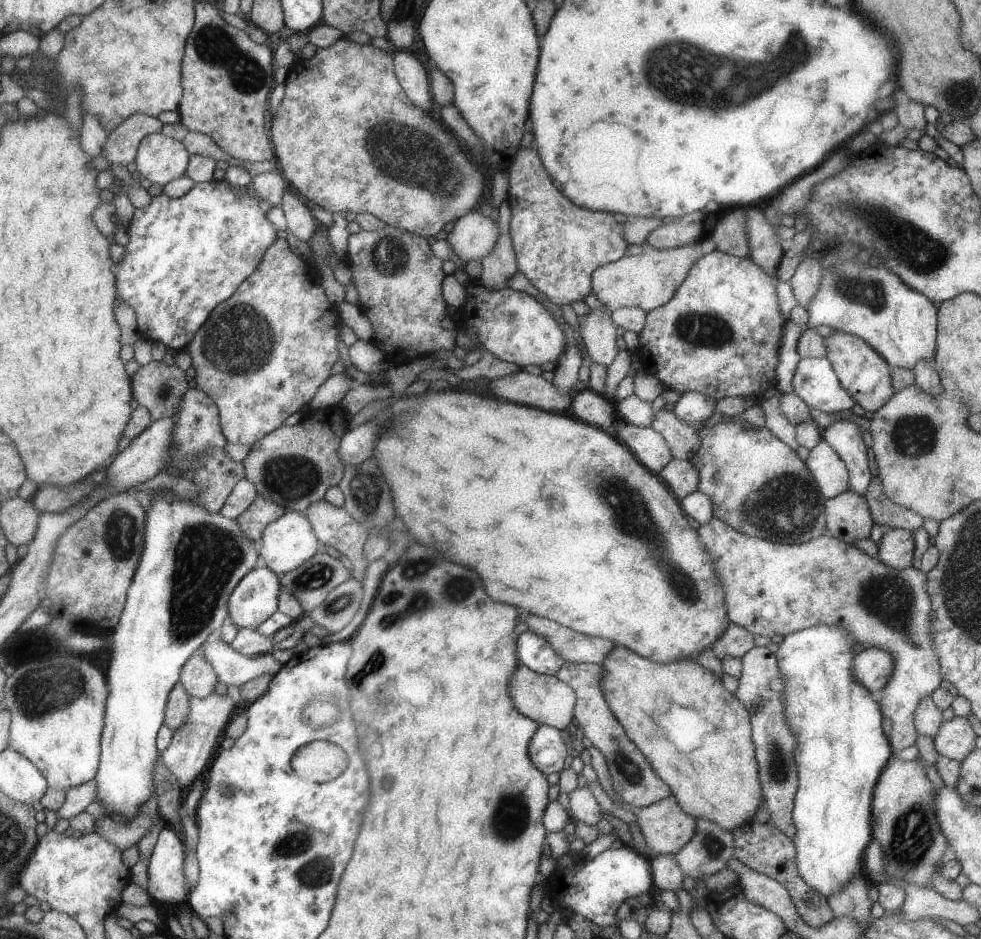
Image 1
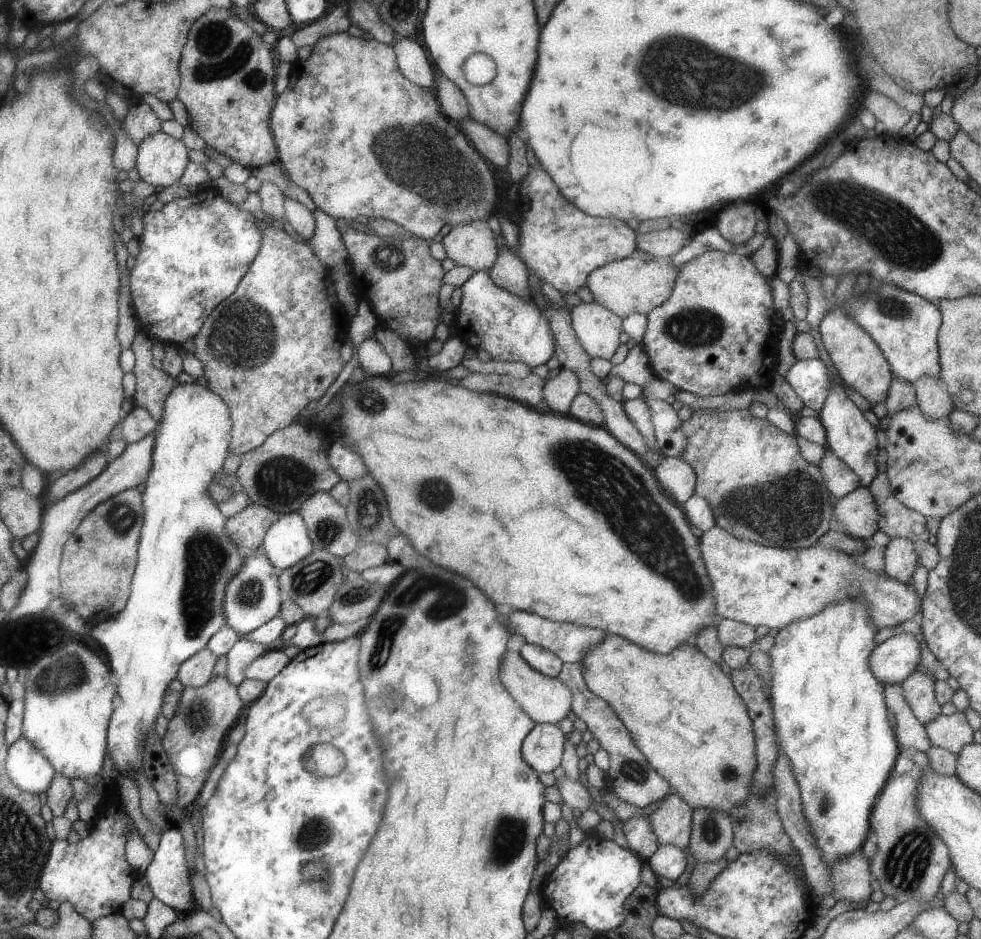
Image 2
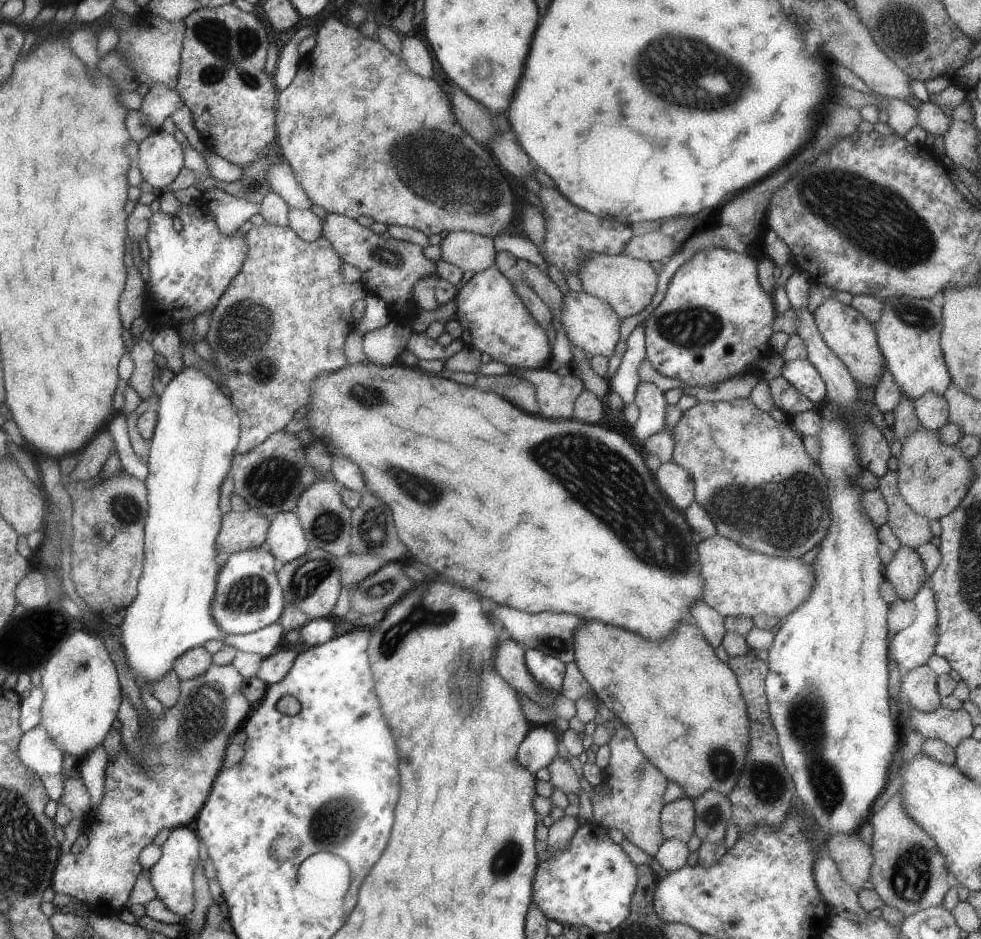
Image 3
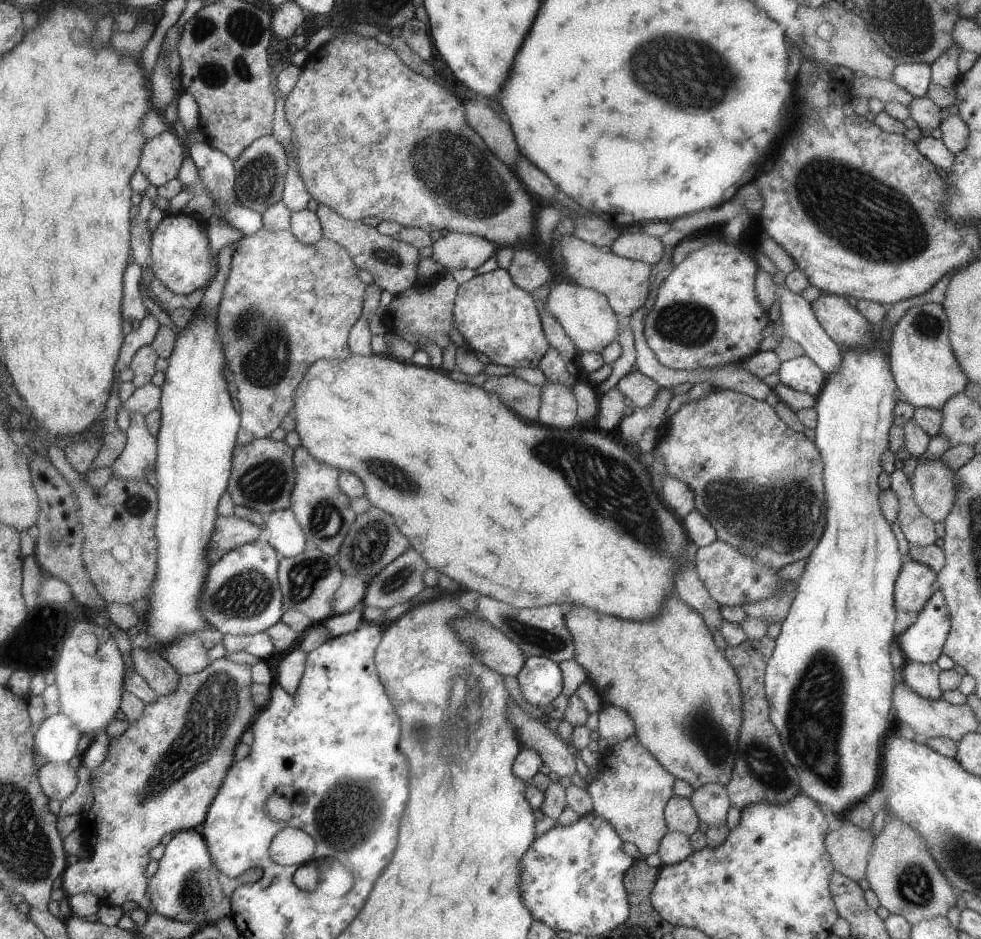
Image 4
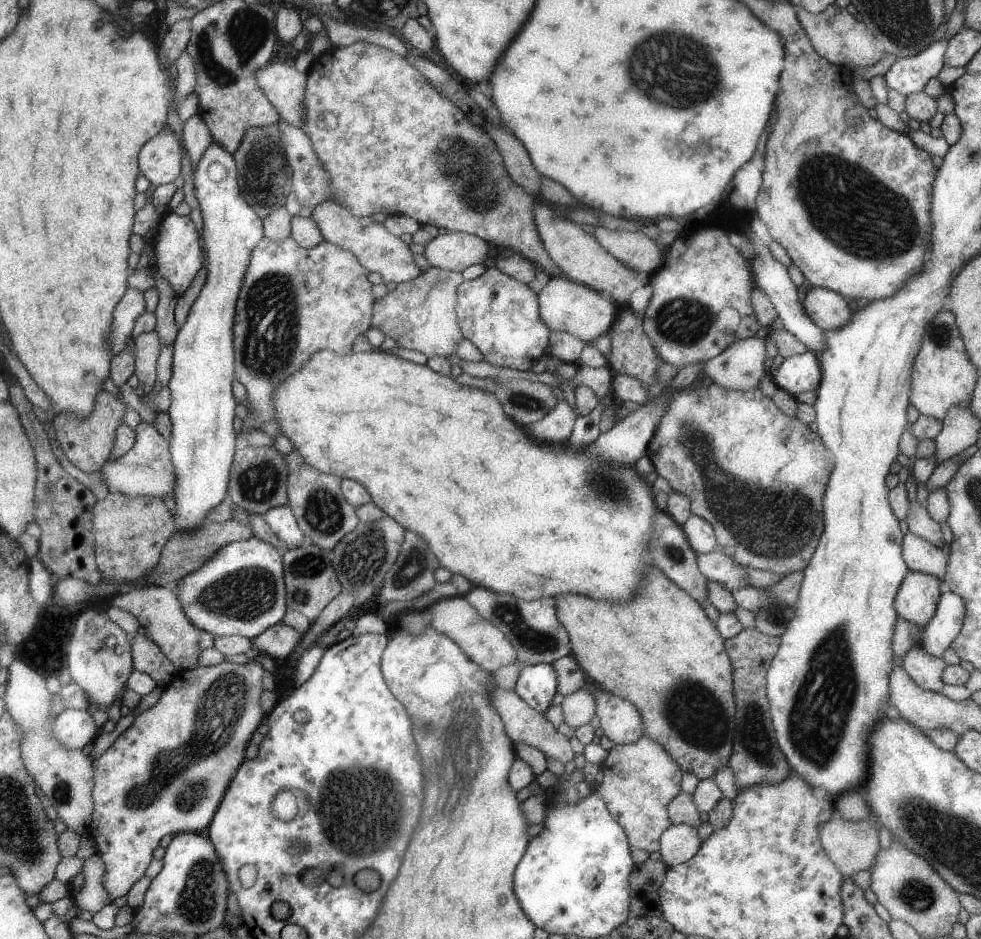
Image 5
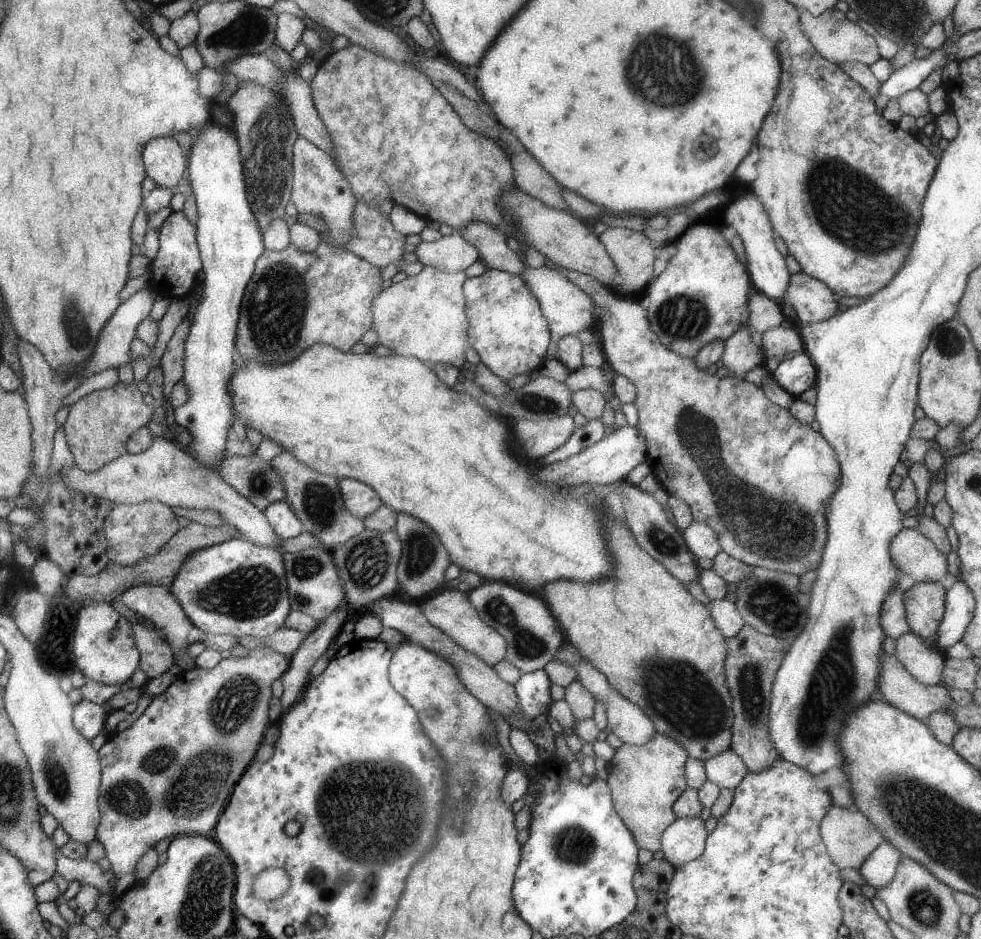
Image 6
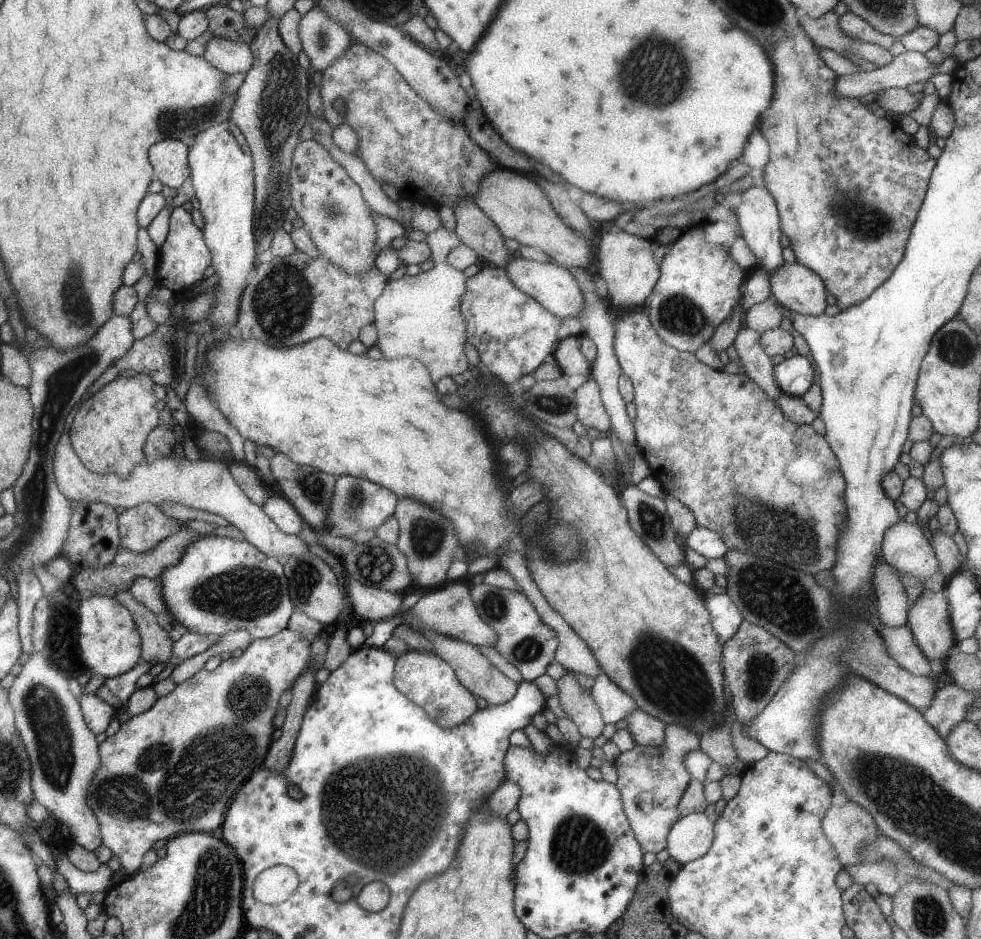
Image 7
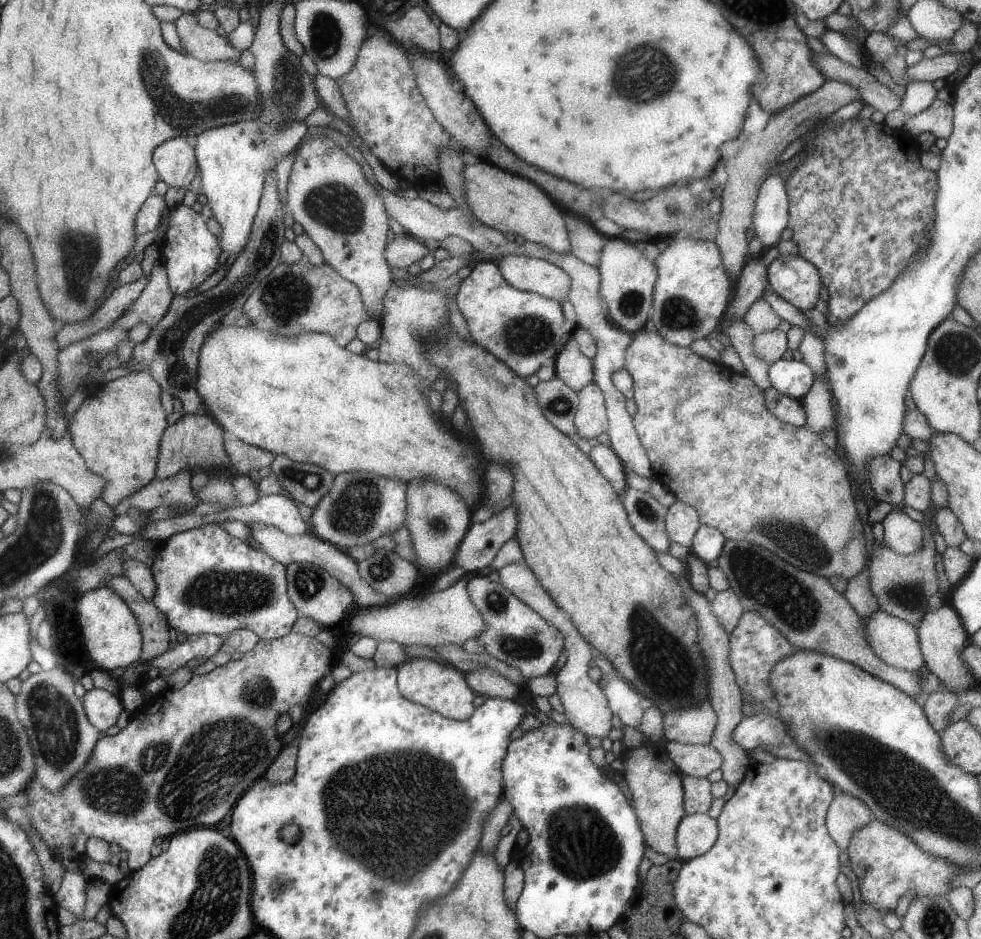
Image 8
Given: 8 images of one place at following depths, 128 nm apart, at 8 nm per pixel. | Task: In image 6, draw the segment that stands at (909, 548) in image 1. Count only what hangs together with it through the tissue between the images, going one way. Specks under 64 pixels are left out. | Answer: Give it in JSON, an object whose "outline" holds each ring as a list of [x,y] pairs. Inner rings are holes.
{"outline":[[[937,581],[915,582],[903,593],[906,621],[910,632],[932,644],[945,612],[945,592]]]}

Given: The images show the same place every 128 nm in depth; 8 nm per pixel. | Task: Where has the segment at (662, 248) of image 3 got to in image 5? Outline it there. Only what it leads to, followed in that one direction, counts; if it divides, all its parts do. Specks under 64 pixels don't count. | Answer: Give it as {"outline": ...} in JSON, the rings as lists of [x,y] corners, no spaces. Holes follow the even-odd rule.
{"outline":[[[595,227],[593,236],[619,262],[631,270],[652,274],[661,266],[656,242],[642,232],[616,231]]]}

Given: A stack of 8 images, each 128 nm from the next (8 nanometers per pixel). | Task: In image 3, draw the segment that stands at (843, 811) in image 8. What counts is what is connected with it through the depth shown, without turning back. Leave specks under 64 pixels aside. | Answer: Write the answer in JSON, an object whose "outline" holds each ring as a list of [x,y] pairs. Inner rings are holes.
{"outline":[[[857,832],[829,835],[823,846],[837,864],[846,885],[857,888],[869,878],[873,857],[870,846],[860,839]]]}

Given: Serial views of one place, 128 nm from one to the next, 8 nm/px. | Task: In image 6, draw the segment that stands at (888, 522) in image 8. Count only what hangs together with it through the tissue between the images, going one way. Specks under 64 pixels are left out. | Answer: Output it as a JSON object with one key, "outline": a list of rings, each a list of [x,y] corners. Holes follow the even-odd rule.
{"outline":[[[905,528],[890,542],[890,557],[915,582],[938,581],[945,574],[946,556],[914,528]]]}

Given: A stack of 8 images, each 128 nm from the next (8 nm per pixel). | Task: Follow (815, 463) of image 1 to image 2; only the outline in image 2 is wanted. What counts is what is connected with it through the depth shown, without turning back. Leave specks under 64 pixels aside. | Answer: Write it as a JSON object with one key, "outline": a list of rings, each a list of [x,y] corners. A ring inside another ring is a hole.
{"outline":[[[827,448],[817,466],[825,480],[827,490],[835,500],[861,486],[856,472]]]}

